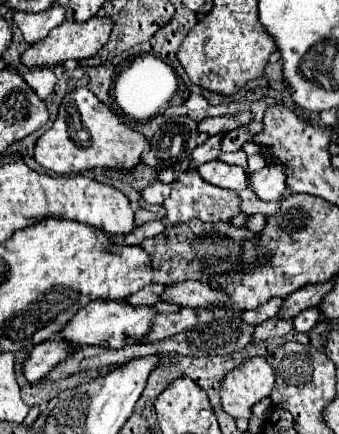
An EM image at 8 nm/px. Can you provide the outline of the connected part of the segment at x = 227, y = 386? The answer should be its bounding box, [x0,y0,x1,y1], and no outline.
[221,356,275,418]

